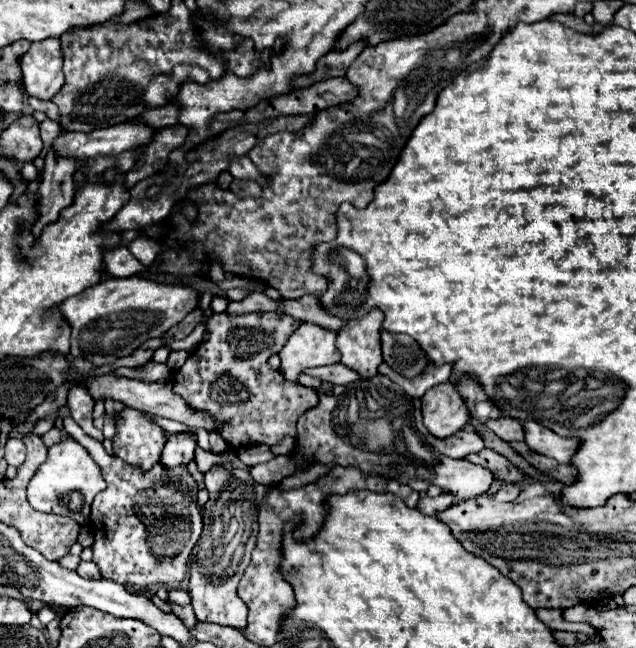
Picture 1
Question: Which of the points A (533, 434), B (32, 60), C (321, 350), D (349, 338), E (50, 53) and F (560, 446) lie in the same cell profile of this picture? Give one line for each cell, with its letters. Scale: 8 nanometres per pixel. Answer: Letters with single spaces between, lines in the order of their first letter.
A F
B E
C
D

